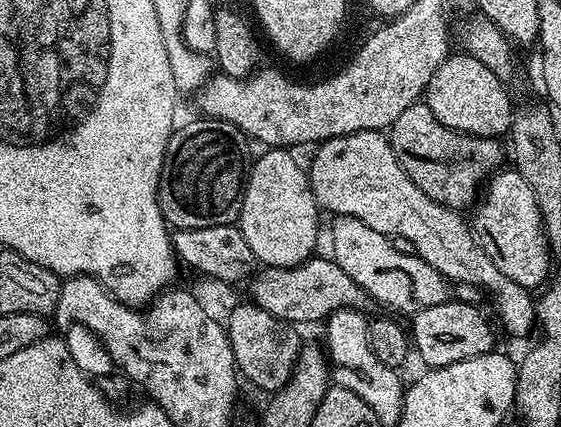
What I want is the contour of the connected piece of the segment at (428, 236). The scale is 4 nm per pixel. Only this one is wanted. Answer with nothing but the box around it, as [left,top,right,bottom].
[306,130,537,337]

